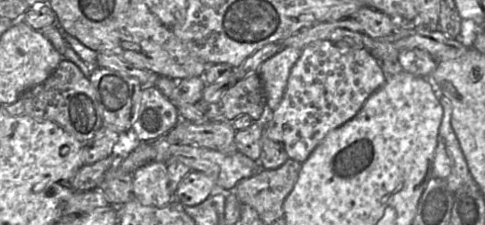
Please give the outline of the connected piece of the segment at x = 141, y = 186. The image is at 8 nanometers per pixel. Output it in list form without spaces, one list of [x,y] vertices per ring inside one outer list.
[[[151,162],[133,174],[133,196],[145,206],[164,207],[175,199],[168,176],[167,165]]]

